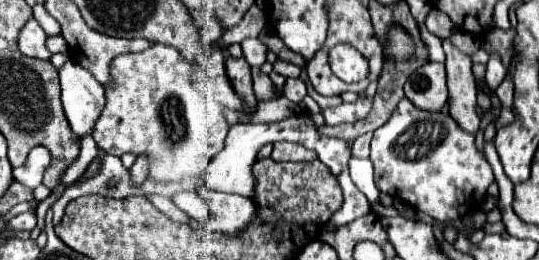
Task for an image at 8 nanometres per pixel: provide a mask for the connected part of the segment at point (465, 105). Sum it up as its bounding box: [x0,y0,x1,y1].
[443,39,479,133]

